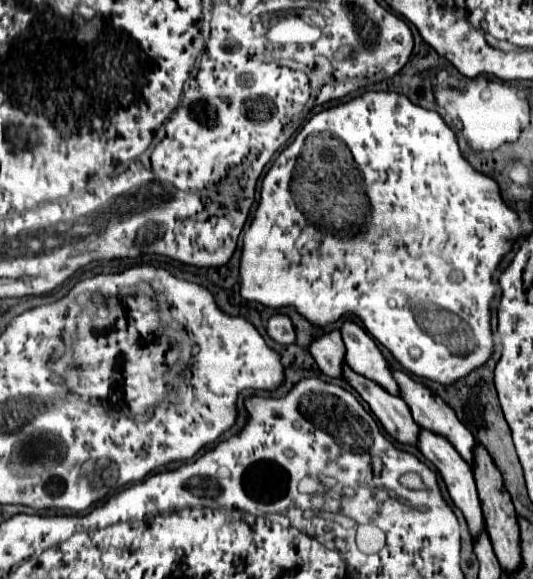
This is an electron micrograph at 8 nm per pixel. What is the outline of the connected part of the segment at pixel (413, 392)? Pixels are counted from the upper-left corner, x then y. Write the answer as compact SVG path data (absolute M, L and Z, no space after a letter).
M392 368L392 376L394 376L396 384L400 384L400 398L406 400L406 404L408 404L408 408L410 408L410 412L412 412L412 418L414 418L422 428L428 428L428 430L432 430L432 432L436 432L436 434L448 438L448 440L452 442L452 446L460 452L460 456L462 456L468 464L472 464L472 448L474 448L476 440L474 440L474 436L468 432L468 428L456 418L456 414L452 412L452 408L448 408L448 404L444 404L444 400L442 400L440 396L436 396L428 386L424 386L422 382L418 382L416 378L412 378L410 374L398 372L398 370Z

